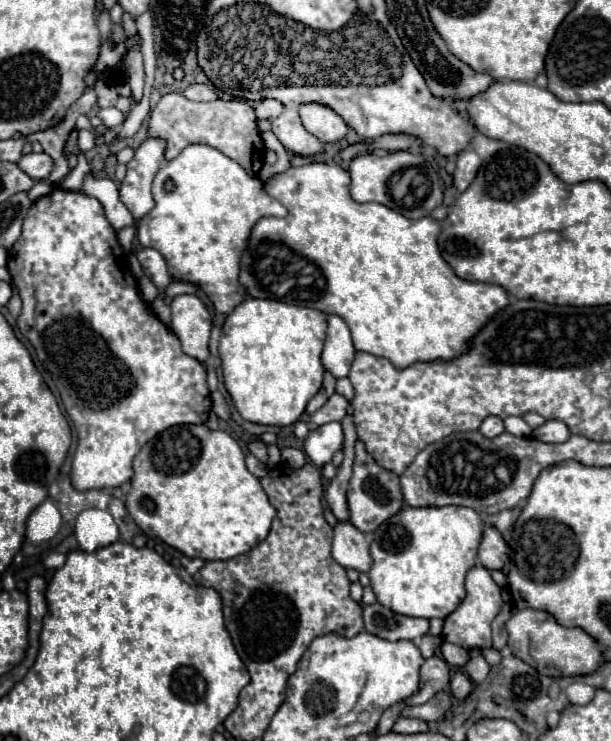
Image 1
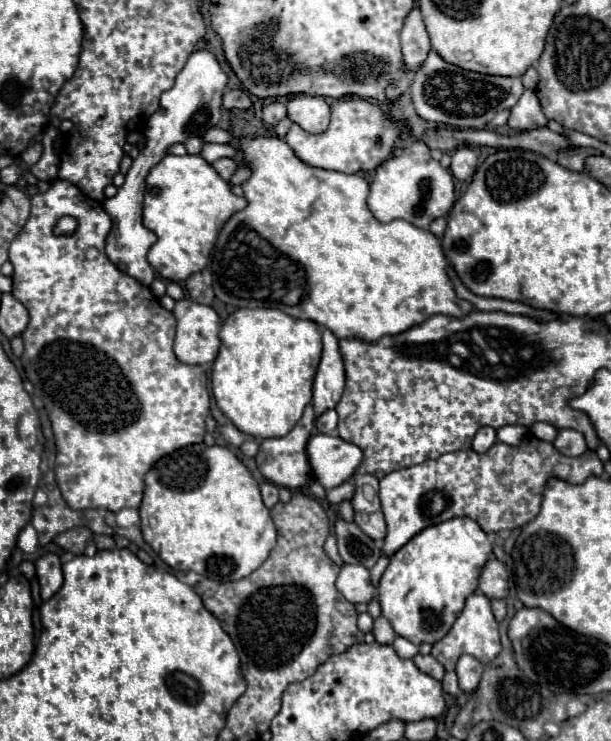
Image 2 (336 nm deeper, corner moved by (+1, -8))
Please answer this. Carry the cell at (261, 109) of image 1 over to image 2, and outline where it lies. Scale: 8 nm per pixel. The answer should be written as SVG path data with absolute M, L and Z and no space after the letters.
M279 101L269 103L269 105L263 107L263 121L267 125L271 125L271 127L275 127L285 117L287 117L287 107L283 103L279 103Z

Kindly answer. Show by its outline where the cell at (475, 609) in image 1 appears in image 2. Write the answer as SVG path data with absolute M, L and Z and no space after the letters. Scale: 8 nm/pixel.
M475 591L473 595L467 597L465 601L465 609L461 611L461 615L457 617L457 621L453 623L451 631L433 645L431 649L431 655L445 667L445 671L453 671L455 669L455 663L457 659L467 653L467 655L473 655L475 659L479 659L483 665L491 663L501 651L501 643L499 643L499 625L493 617L493 611L491 611L491 601L487 595L483 595L481 591Z

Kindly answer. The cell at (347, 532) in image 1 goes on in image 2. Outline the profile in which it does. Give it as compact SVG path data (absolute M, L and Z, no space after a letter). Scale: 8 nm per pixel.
M345 563L337 577L337 589L349 603L367 603L375 595L369 569Z

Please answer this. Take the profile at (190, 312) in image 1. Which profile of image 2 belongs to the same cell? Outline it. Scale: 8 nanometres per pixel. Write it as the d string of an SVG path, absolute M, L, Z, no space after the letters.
M181 299L175 303L173 315L177 319L177 359L195 365L213 363L221 347L217 313L207 305L195 303L191 299Z

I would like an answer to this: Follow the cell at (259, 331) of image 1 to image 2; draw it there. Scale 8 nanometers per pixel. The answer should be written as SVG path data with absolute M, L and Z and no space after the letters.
M237 309L221 331L221 349L213 363L211 389L217 407L233 425L253 437L287 435L311 401L313 377L321 359L321 329L277 309Z

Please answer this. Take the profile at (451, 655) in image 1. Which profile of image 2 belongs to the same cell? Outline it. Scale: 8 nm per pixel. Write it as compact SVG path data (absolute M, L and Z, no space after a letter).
M461 655L461 659L457 661L455 673L459 677L461 691L471 693L479 685L479 679L481 679L481 673L483 673L483 665L477 659L473 659L471 655Z

